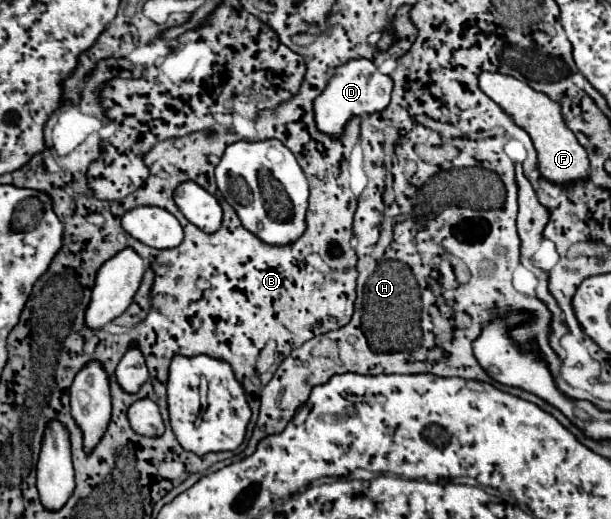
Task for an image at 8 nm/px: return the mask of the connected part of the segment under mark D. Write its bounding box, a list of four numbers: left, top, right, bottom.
[315,59,393,137]

